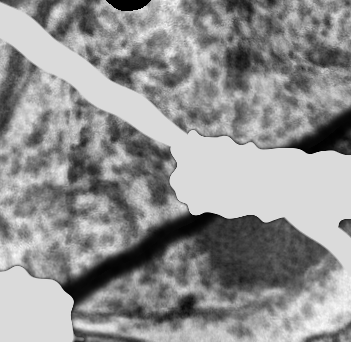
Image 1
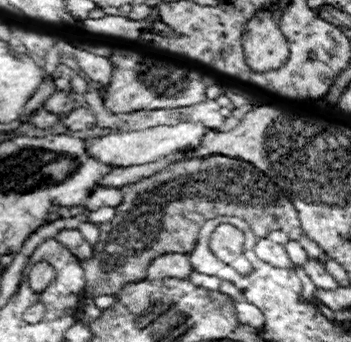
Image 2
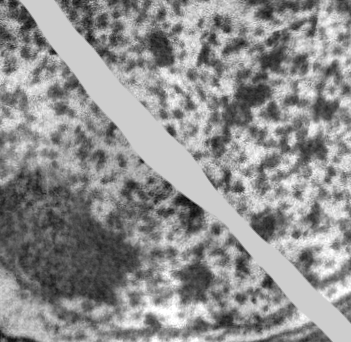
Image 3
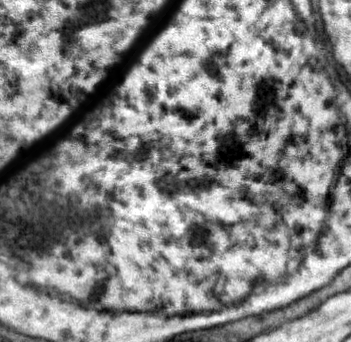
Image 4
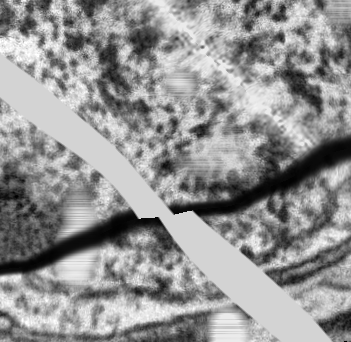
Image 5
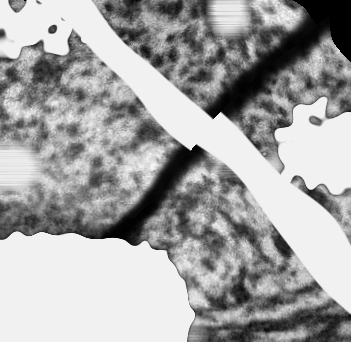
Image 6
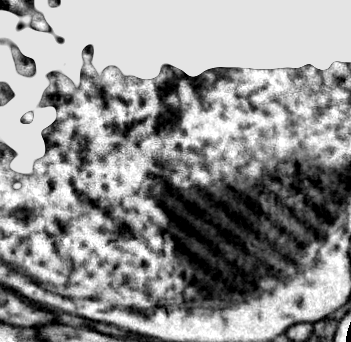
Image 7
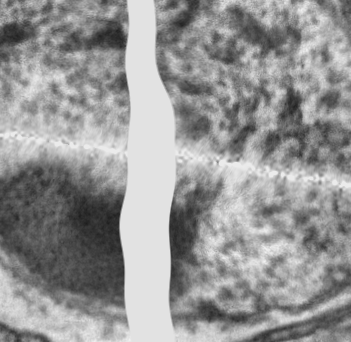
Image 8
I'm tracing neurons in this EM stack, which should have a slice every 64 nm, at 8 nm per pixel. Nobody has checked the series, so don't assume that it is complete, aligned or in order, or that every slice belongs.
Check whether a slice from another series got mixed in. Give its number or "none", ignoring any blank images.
2

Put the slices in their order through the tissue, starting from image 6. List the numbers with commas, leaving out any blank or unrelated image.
6, 7, 8, 1, 3, 5, 4

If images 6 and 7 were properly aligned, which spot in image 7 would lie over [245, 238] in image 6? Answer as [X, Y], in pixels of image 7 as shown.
[69, 226]

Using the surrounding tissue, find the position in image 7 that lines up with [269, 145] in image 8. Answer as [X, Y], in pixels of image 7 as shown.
[83, 140]

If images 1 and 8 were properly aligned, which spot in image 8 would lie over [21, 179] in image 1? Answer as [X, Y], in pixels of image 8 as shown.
[341, 113]

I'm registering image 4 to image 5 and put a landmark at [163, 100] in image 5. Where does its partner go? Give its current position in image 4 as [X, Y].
[129, 92]

